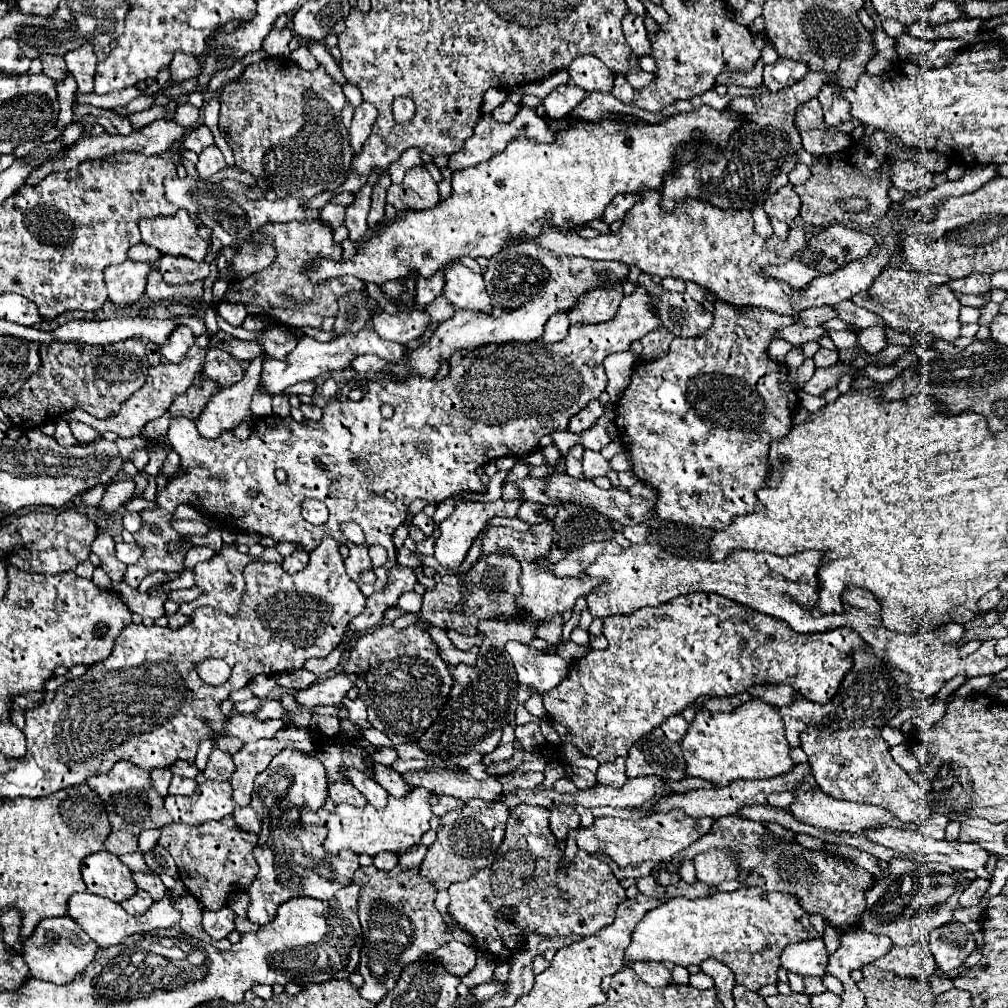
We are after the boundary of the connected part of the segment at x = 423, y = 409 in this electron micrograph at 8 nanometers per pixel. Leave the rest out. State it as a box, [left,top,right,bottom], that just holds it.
[127,288,661,596]

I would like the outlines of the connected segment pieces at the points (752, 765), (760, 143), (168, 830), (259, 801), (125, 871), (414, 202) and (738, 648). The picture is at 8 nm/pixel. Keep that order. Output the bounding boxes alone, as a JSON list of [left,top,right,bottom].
[[681,698,795,786],[663,74,823,210],[157,816,259,910],[251,748,327,818],[81,850,137,904],[387,166,441,210],[543,594,865,762]]

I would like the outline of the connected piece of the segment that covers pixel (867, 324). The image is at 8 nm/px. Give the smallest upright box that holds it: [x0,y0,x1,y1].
[835,300,889,328]

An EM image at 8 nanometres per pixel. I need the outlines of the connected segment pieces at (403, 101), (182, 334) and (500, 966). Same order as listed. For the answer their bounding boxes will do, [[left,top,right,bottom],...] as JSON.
[[393,98,415,124],[159,326,195,362],[492,961,510,982]]

